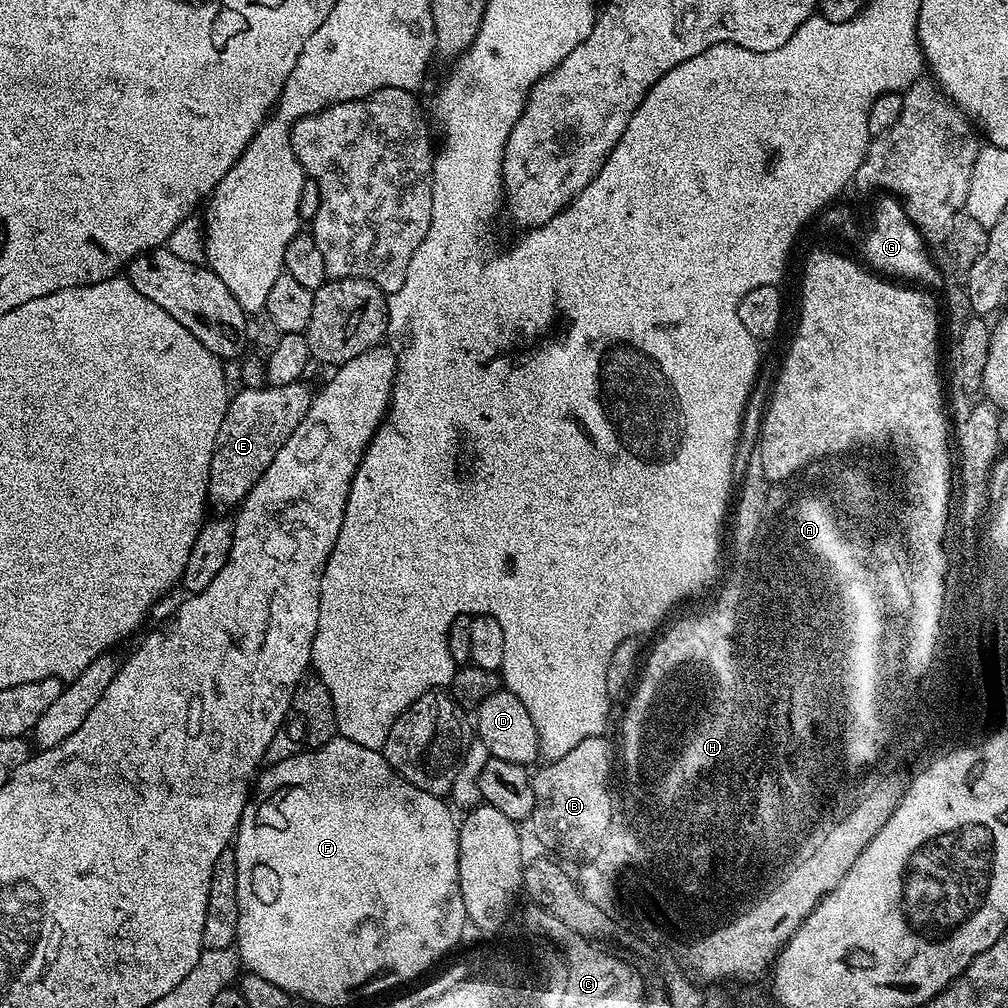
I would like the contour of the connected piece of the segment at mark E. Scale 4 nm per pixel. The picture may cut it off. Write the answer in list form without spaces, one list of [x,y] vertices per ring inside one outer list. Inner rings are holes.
[[[301,382],[290,386],[244,388],[229,399],[208,475],[208,503],[213,509],[235,509],[243,504],[266,466],[274,462],[274,454],[286,446],[286,438],[290,438],[290,434],[298,430],[298,422],[306,418],[306,410],[314,399],[313,389],[306,385]]]

